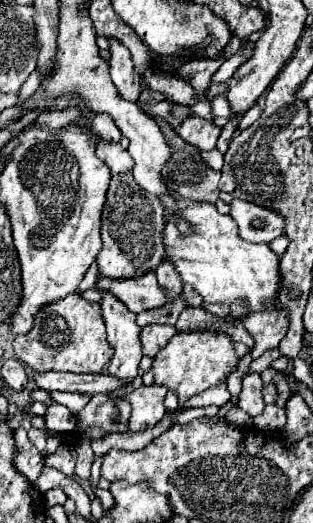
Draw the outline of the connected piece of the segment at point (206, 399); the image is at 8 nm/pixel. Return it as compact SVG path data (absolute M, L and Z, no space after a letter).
M224 380L224 382L220 382L218 386L214 386L214 388L206 390L206 392L202 392L202 394L198 394L198 396L192 396L188 402L180 404L178 410L182 410L182 408L210 406L210 404L214 404L214 406L220 408L220 406L224 406L228 400L230 400L230 392L228 391L228 388L226 388L226 380Z

